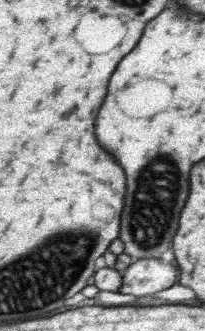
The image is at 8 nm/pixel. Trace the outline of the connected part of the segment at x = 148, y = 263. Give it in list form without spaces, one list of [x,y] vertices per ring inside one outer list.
[[[158,258],[134,260],[128,264],[122,274],[122,284],[118,288],[120,294],[130,294],[136,300],[152,296],[176,282],[176,270],[170,264],[164,264]]]

